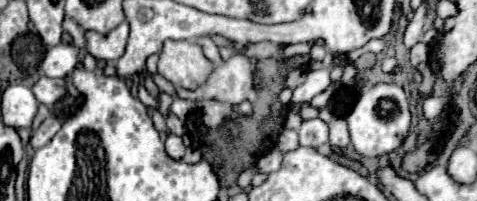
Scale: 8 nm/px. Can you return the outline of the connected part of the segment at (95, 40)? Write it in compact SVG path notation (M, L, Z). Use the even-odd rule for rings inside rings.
M122 22L116 30L108 32L106 36L102 34L86 34L86 50L96 58L96 60L118 60L124 50L126 50L126 44L128 44L128 22Z

